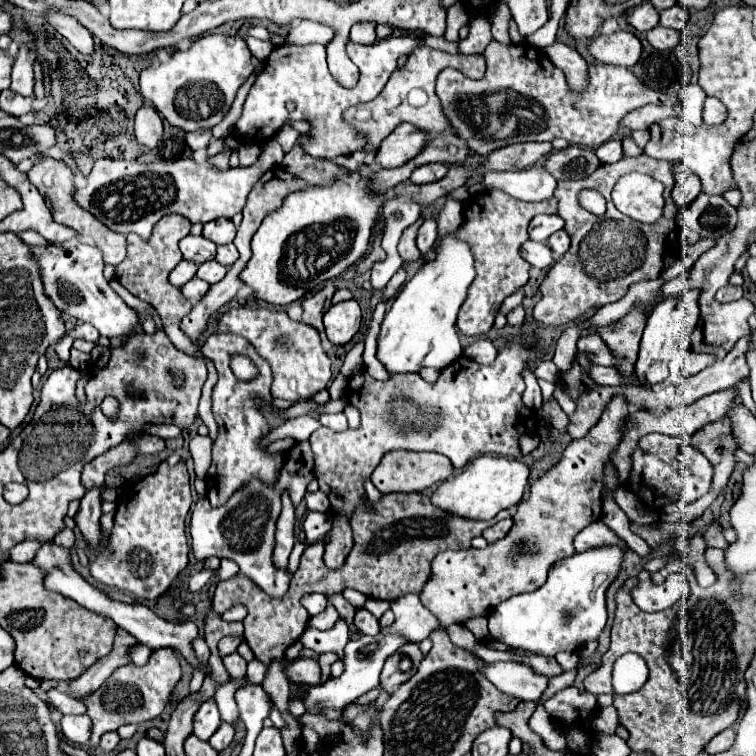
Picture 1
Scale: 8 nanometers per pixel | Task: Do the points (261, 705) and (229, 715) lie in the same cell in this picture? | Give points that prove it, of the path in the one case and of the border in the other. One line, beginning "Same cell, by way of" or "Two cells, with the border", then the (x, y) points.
Two cells, with the border (240, 719), (240, 711), (238, 705), (236, 704), (235, 695), (241, 687), (244, 688), (244, 686), (247, 686), (249, 683)

